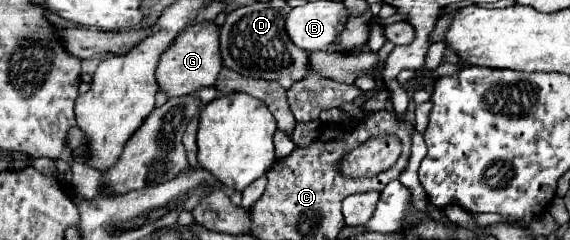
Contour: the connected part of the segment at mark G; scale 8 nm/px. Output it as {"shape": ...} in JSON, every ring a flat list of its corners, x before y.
{"shape":[[195,22,189,30,183,30,171,46,161,54,157,64,157,86,165,92,167,98,193,94,201,88,213,86,217,74,221,70,221,54,219,54,219,28,213,22]]}

